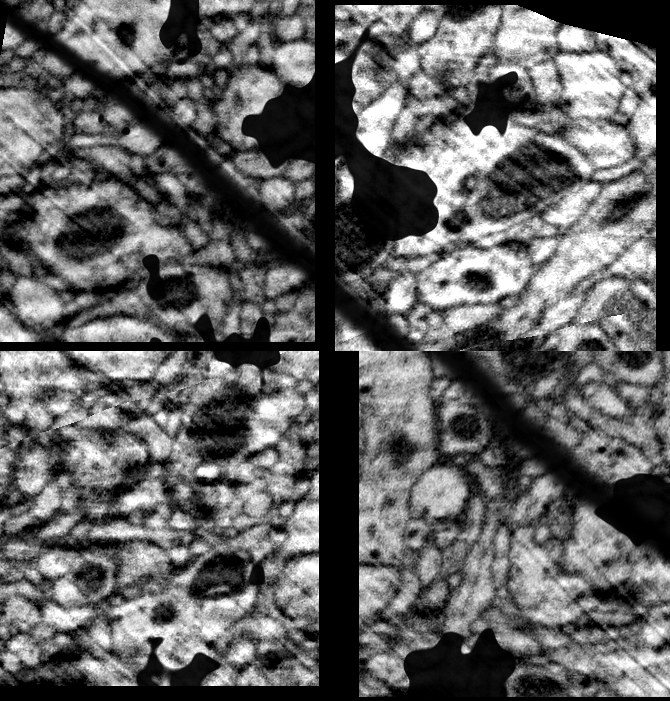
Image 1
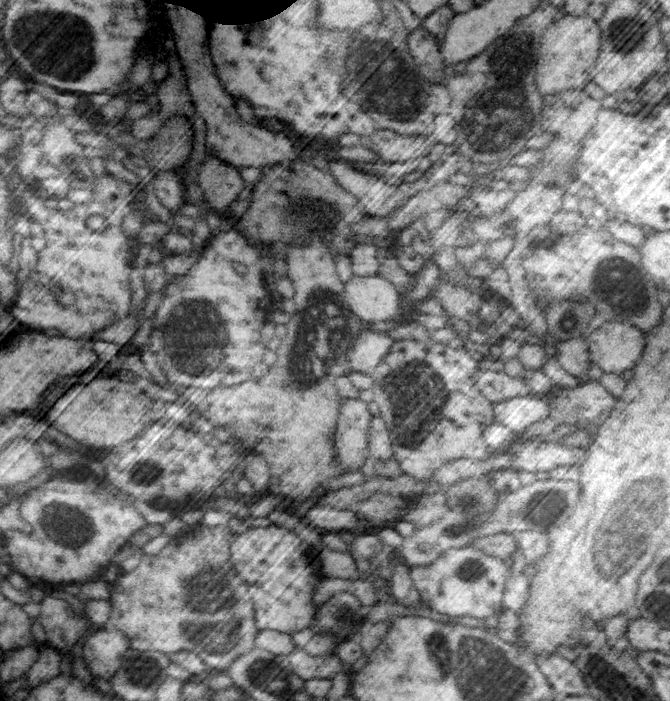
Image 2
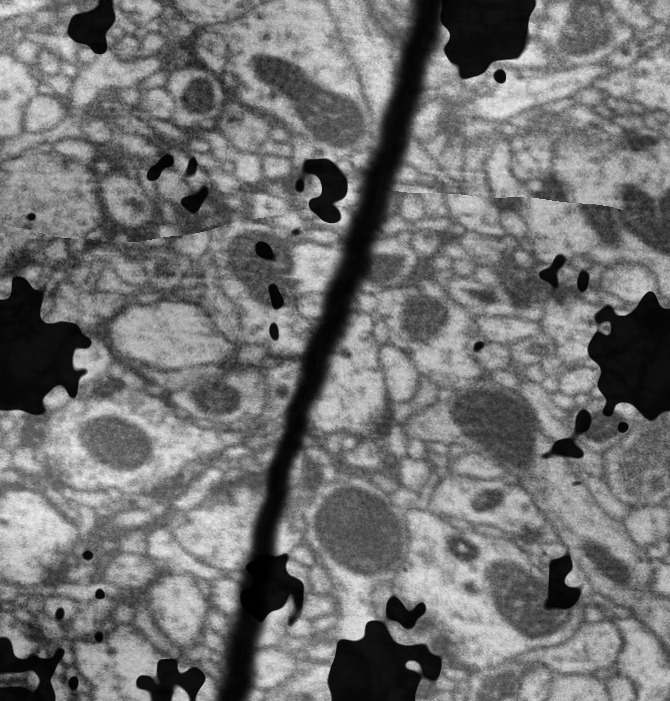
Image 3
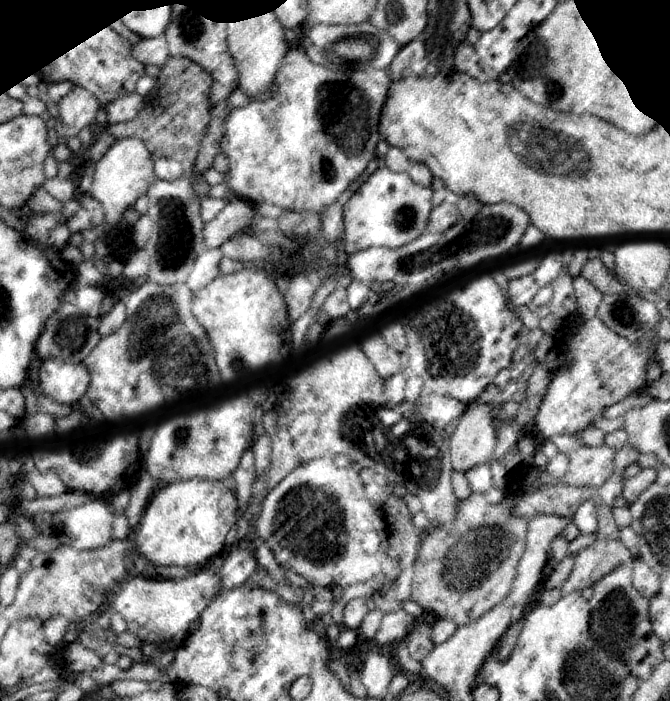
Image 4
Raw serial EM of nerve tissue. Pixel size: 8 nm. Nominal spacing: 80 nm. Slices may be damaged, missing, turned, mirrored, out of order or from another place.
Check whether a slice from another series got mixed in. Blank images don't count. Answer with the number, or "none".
none

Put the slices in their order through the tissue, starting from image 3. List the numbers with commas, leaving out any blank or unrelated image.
3, 1, 2, 4

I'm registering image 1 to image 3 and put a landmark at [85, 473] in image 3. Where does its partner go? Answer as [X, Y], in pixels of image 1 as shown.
[58, 202]

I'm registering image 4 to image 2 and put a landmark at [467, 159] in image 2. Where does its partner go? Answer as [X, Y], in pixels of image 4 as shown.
[633, 511]

